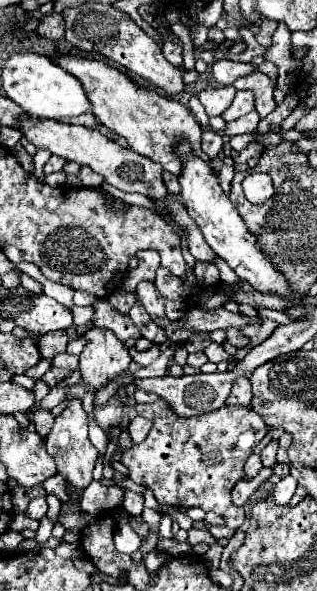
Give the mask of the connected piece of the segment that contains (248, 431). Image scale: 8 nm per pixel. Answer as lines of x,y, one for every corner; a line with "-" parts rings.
165,401
139,405
137,413
141,417
151,419
153,427
141,445
131,445
123,453
121,463
129,469
129,477
139,485
149,487
159,503
173,505
173,507
199,507
203,511
215,511
225,519
225,525
229,529
239,529
245,521
245,507
237,507
231,501
231,489
245,475
243,473
245,461
253,453
255,445
267,433
267,425
263,423
263,419
259,419
259,415
253,409
239,407
239,405
223,405
217,411
185,419
175,415

